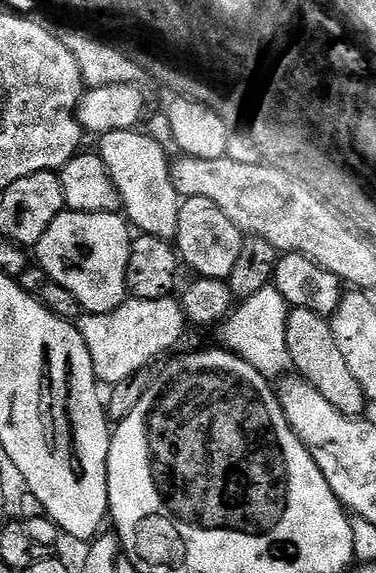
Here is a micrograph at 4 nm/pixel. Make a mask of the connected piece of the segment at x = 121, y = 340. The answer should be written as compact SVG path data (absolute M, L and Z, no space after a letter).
M173 296L155 301L126 299L111 313L86 315L78 323L76 332L90 357L90 368L95 378L101 384L103 381L106 387L134 379L145 365L152 364L157 357L165 358L165 353L181 339L182 332L188 329L182 308Z

